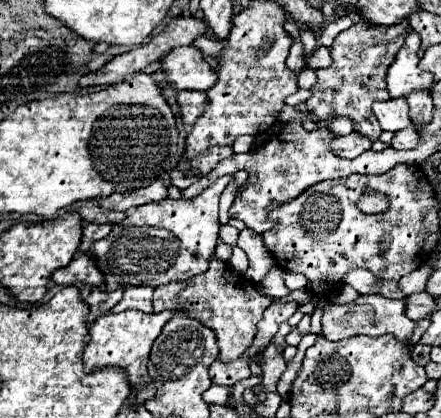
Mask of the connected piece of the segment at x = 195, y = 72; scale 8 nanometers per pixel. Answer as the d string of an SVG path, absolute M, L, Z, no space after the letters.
M193 44L173 48L163 58L163 70L177 90L209 90L217 82L217 70L209 66L203 52Z

